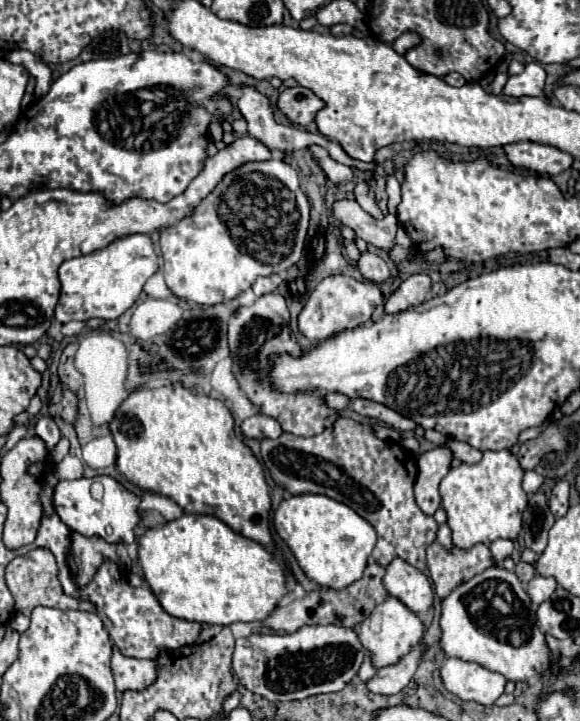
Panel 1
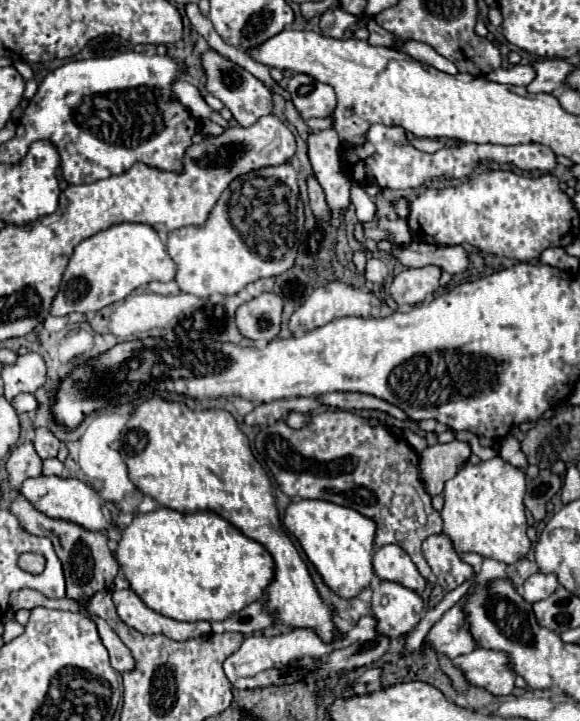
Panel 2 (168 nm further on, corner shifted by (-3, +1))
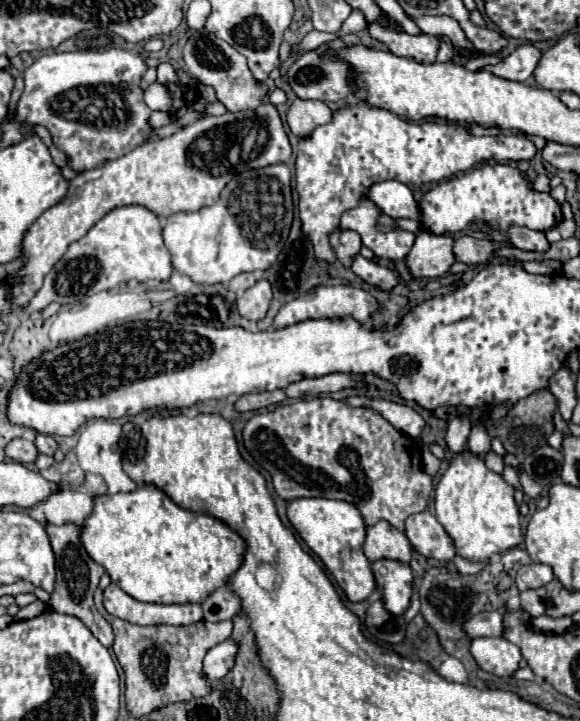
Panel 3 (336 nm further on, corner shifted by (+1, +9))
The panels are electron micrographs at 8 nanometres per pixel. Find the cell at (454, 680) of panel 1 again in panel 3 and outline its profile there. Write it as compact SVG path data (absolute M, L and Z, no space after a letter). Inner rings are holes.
M474 638L470 652L478 666L496 676L512 676L520 666L520 650L506 638Z

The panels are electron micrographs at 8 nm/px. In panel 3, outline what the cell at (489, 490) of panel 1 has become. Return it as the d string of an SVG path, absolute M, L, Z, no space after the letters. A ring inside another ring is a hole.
M468 450L456 454L436 486L436 518L452 538L456 554L470 562L484 562L492 554L506 552L522 542L514 488L500 474L490 472L484 460Z

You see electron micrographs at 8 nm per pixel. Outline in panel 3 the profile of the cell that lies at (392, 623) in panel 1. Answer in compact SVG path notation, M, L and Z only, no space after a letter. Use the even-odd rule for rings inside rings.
M376 560L372 564L378 592L382 594L384 606L390 614L402 614L412 596L412 570L408 564L398 560Z

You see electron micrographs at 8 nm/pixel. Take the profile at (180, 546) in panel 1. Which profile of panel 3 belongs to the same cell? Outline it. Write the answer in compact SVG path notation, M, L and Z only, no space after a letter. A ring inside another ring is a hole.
M144 484L132 492L104 494L94 498L94 508L82 524L82 544L94 562L106 568L110 580L116 582L126 594L140 602L158 604L184 604L202 602L216 588L224 586L230 576L240 568L244 554L244 540L230 530L224 522L180 508L160 488Z

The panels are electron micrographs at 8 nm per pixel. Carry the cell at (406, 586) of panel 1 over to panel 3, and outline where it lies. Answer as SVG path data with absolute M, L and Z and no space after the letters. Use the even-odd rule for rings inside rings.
M380 520L374 526L368 526L366 530L364 554L370 562L380 560L380 558L410 562L412 546L398 528L392 528L392 524Z

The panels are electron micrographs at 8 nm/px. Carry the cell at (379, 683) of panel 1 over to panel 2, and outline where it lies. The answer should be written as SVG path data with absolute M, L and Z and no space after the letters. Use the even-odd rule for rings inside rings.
M464 598L454 608L450 608L426 636L428 646L440 654L446 654L448 658L468 654L476 648L476 644L468 632L468 626L464 622L462 602L464 602Z

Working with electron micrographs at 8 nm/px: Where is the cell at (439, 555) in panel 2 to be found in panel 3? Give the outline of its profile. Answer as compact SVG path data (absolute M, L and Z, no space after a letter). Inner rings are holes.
M428 510L408 516L408 520L404 522L404 532L412 548L426 558L448 562L456 556L450 536L444 532L436 516Z

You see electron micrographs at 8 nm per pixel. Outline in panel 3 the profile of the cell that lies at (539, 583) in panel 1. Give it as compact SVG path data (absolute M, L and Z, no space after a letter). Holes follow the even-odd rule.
M528 564L522 566L516 574L516 586L518 590L528 590L528 588L542 588L554 578L552 568L546 564Z

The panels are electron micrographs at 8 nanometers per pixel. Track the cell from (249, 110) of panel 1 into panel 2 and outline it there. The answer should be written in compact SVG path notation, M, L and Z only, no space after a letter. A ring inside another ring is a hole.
M208 50L202 54L202 66L204 66L206 76L208 76L206 90L224 102L224 106L232 112L234 120L240 126L252 126L256 120L260 120L262 116L272 112L272 92L256 76L252 76L248 70L240 68L238 64L230 62L228 58L220 56L214 50Z

